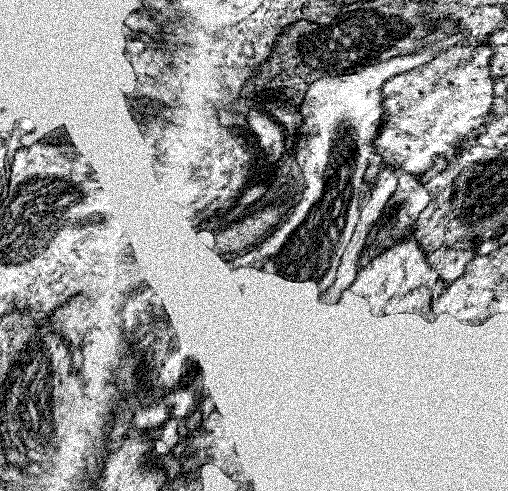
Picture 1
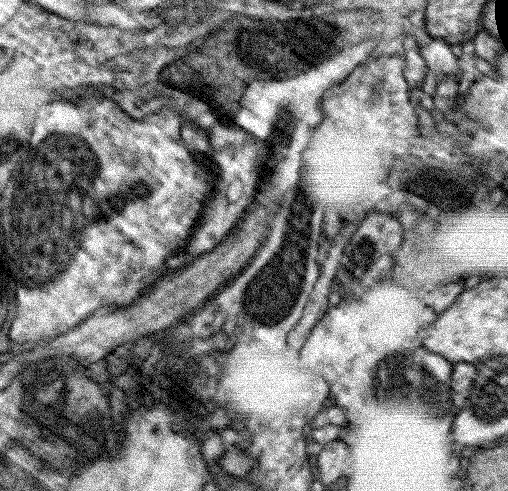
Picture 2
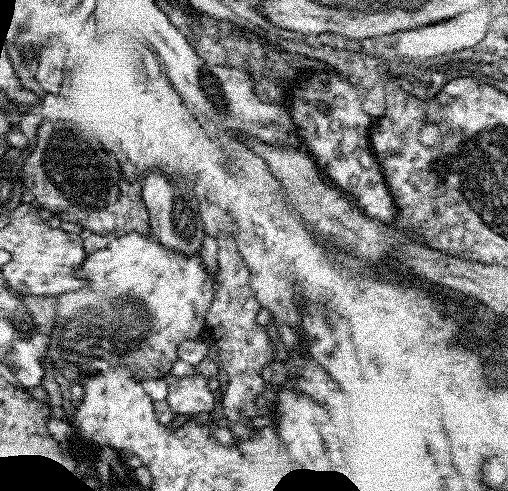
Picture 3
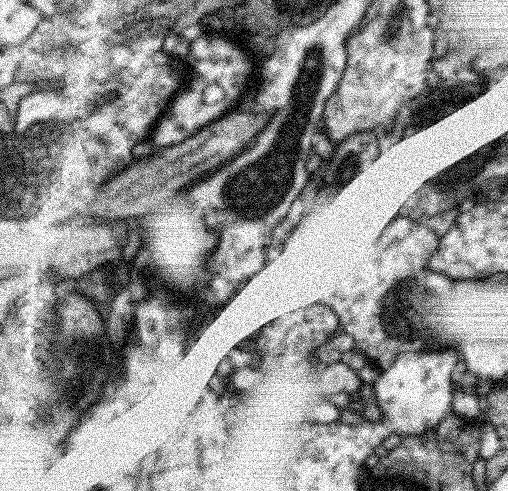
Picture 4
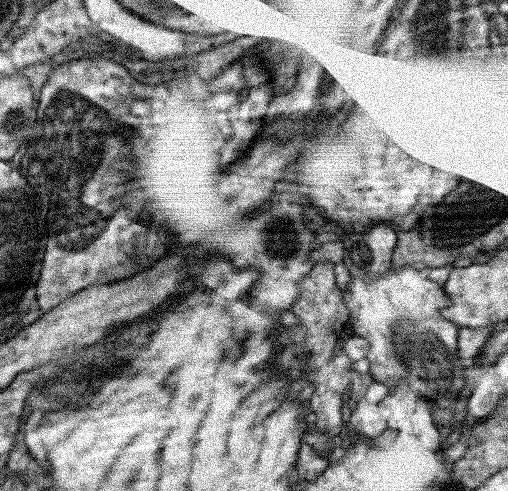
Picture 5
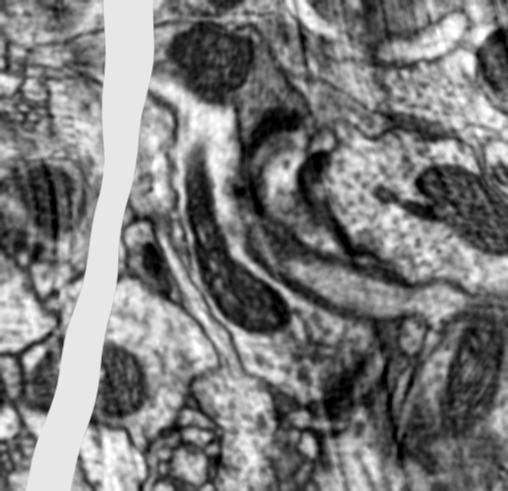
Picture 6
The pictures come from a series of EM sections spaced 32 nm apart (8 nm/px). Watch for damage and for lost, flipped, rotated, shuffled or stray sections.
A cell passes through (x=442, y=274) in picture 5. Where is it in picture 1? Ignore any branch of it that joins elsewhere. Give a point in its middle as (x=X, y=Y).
(x=452, y=265)

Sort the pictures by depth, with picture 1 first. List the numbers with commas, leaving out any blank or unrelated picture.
1, 6, 2, 4, 3, 5

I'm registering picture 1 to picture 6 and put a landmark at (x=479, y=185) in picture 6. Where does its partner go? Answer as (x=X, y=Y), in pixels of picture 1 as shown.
(x=15, y=196)

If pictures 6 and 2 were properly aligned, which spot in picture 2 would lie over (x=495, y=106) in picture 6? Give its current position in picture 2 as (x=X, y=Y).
(x=6, y=65)

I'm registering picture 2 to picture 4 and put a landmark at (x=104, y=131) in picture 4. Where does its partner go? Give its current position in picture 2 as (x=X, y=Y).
(x=139, y=234)

